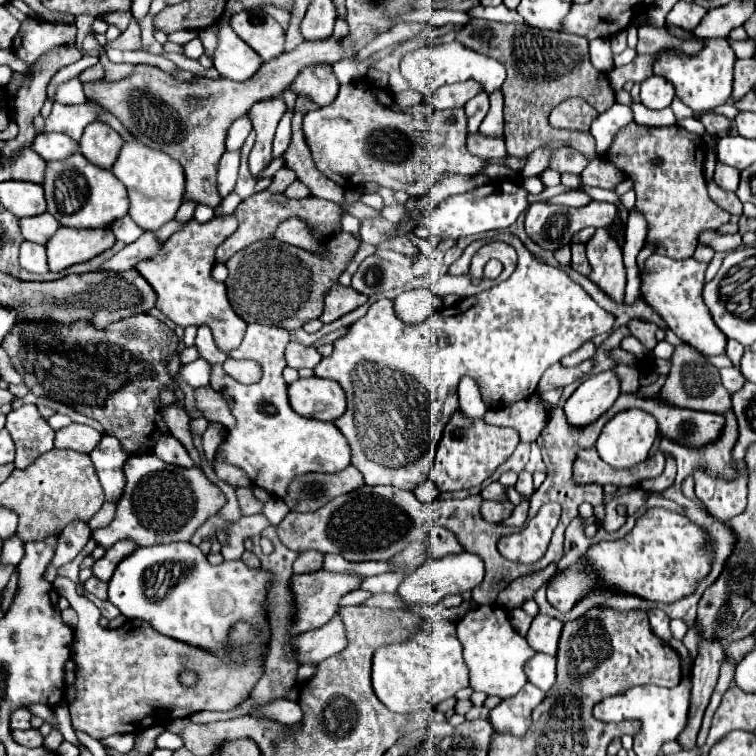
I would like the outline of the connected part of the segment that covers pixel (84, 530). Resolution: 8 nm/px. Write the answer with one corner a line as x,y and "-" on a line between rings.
71,522
63,530
63,534
59,536
54,557
45,572
47,582
53,584
58,568
72,561
83,550
89,538
91,538
91,530
89,530
89,524
85,522

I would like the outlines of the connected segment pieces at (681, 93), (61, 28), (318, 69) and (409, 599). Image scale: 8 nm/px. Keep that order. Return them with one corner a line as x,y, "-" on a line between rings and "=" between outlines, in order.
713,38
713,40
703,40
705,50
699,56
687,56
679,50
661,50
661,58
655,62
653,70
657,76
663,76
673,82
677,90
677,98
687,104
691,110
711,110
715,106
721,106
729,100
731,96
731,84
733,84
733,64
735,64
735,54
729,48
725,38
=
25,18
13,42
13,52
19,60
33,64
47,50
75,42
77,28
67,24
51,24
37,18
=
331,64
323,66
305,66
291,84
295,94
307,96
311,102
319,106
327,106
335,100
339,82
=
463,552
457,556
445,556
439,560
427,560
423,566
419,566
415,572
411,572
399,586
397,594
403,600
403,608
421,604
421,606
437,606
445,596
449,594
463,594
471,592
483,582
485,576
485,566
483,560
475,554

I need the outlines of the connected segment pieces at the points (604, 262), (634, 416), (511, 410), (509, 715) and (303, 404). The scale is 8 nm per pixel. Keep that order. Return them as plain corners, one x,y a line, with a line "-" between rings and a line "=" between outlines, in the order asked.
599,228
585,246
587,258
593,266
593,272
587,278
591,278
591,282
595,282
611,300
623,302
627,274
623,266
621,248
611,238
609,230
=
635,408
635,410
625,410
625,412
619,412
617,416
613,416
603,426
595,448
603,462
607,462
609,466
613,466
617,470
623,470
623,468
631,468
631,466
643,462
647,458
649,450
653,448
655,438
657,438
657,420
651,414
=
537,396
529,400
521,400
501,410
487,410
483,420
493,426
513,428
519,432
519,442
535,442
541,430
547,424
547,410
537,400
=
527,684
523,690
519,690
519,694
501,700
501,704
489,712
489,720
497,732
523,736
531,726
531,710
543,698
543,690
539,690
535,684
=
299,378
289,384
289,404
305,418
333,422
345,412
345,394
335,380

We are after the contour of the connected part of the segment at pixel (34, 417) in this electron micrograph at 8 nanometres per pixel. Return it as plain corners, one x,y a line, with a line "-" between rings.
25,404
7,414
5,426
15,442
15,466
25,468
39,454
54,447
55,430
39,414
35,404

